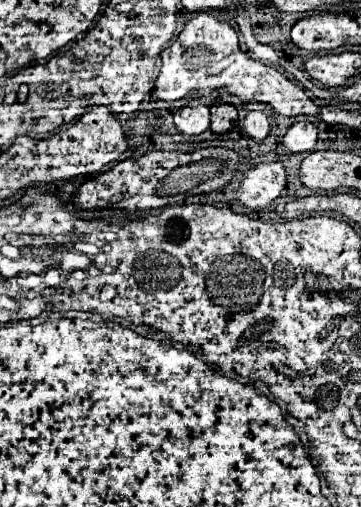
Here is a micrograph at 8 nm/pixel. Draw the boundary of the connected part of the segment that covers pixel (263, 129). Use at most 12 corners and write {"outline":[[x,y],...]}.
{"outline":[[248,112],[244,120],[246,134],[264,142],[270,124],[264,112]]}

